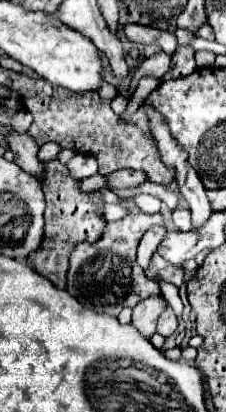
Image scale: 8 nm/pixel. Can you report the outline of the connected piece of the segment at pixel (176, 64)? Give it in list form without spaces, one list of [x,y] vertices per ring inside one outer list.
[[[178,48],[178,52],[174,52],[172,56],[172,64],[166,76],[160,78],[160,82],[166,80],[176,80],[182,76],[190,76],[190,72],[196,70],[196,62],[194,62],[194,50],[192,48]]]

